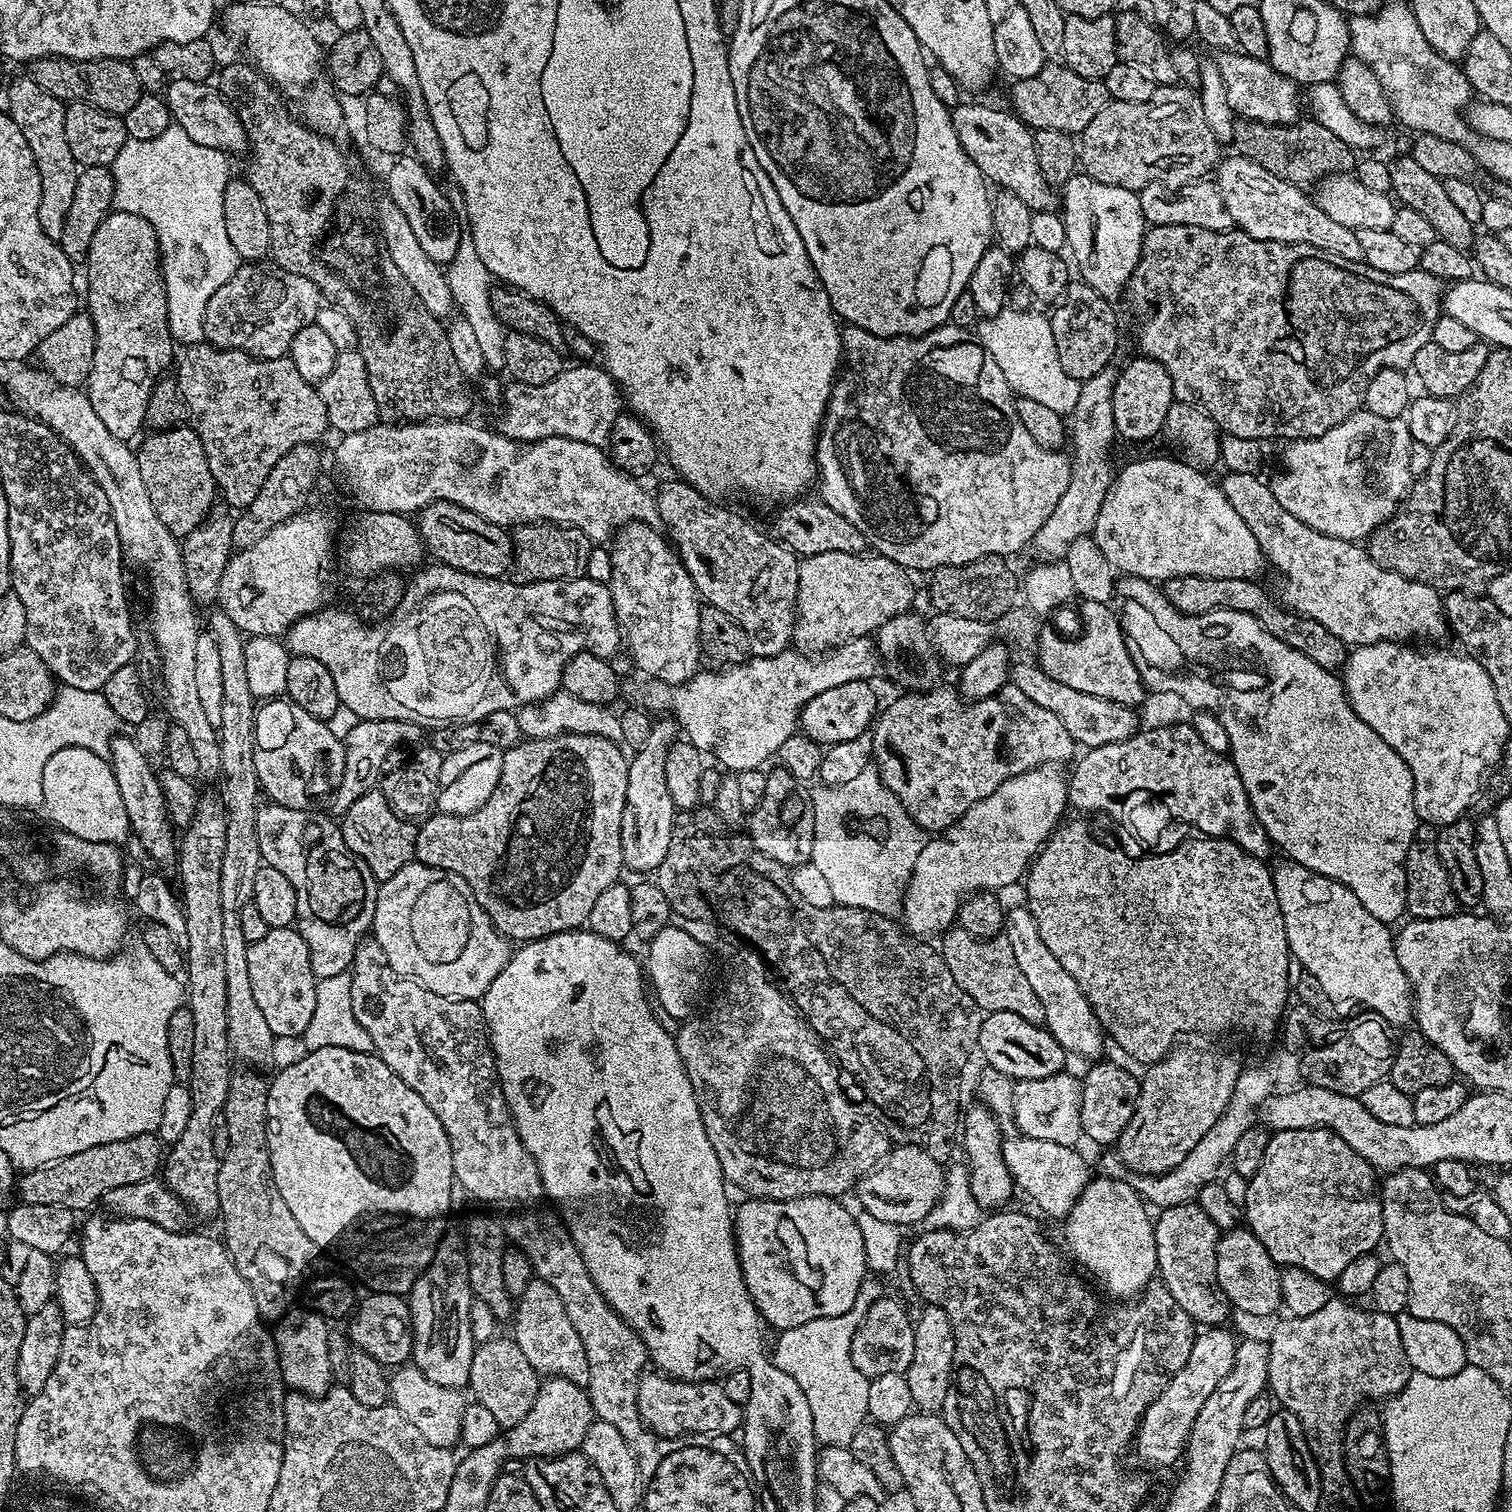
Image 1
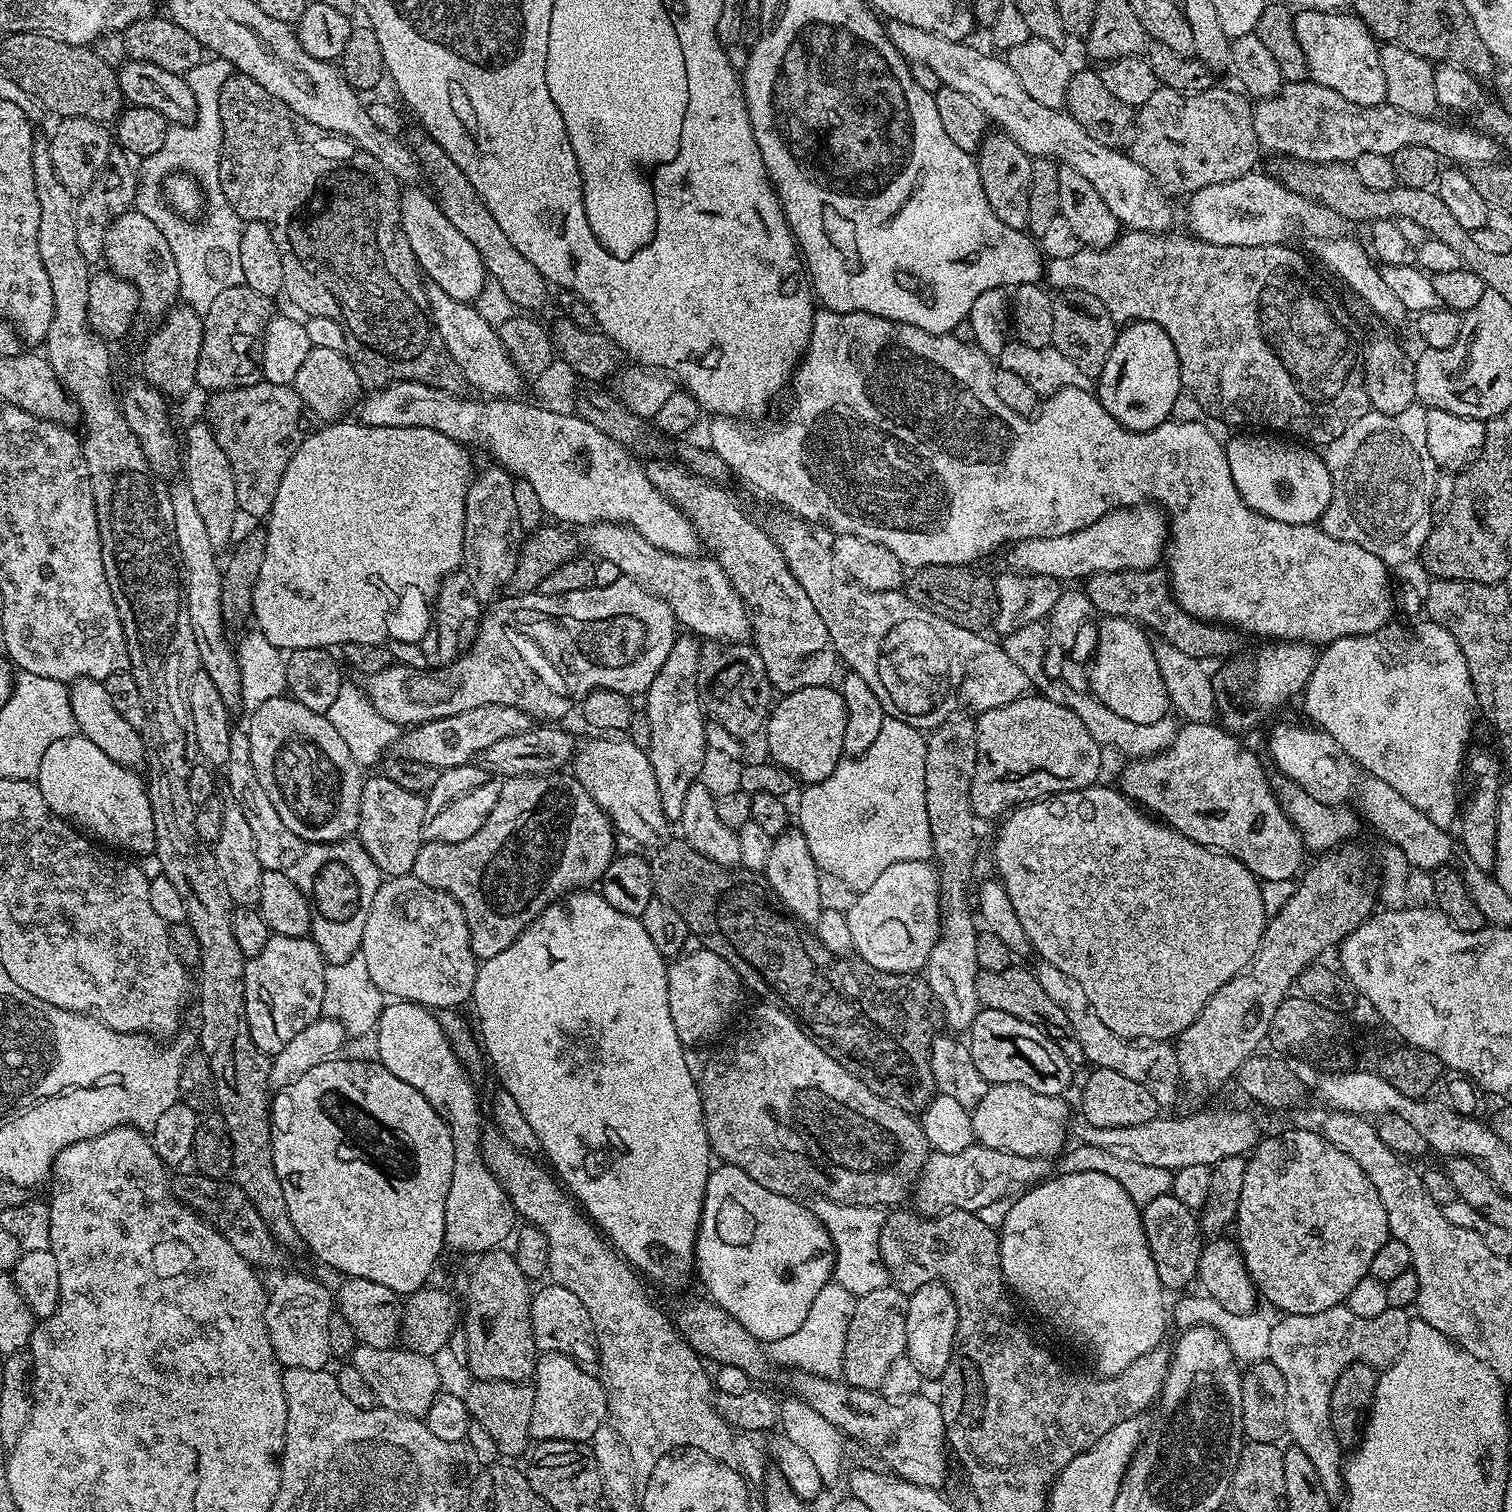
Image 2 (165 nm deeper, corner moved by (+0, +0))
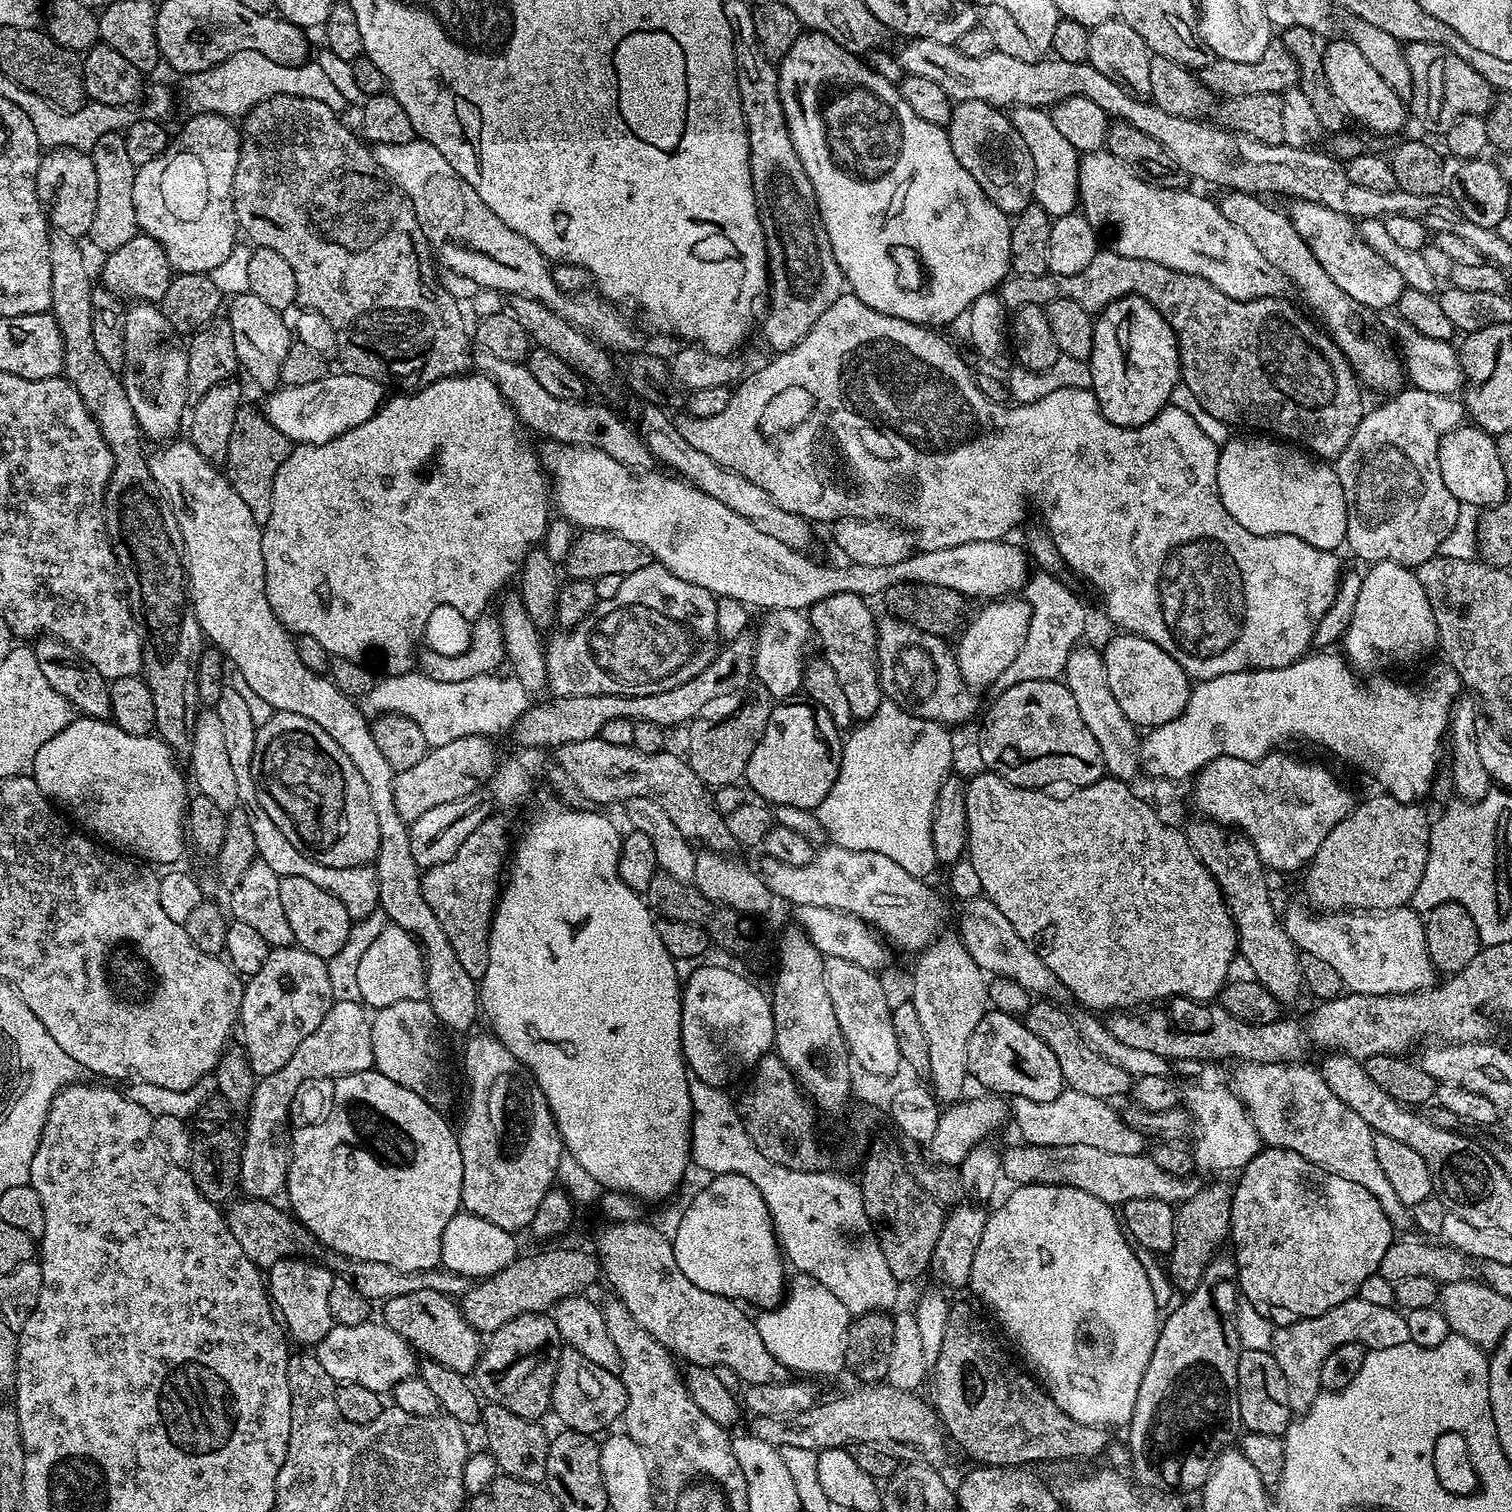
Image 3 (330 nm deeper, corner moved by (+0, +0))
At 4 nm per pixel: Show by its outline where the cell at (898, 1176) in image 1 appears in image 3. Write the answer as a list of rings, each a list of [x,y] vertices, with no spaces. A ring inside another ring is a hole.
[[[1017,1142],[1013,1148],[1003,1149],[1002,1172],[1005,1177],[1009,1176],[1013,1185],[1022,1184],[1065,1184],[1078,1190],[1086,1190],[1086,1194],[1094,1194],[1102,1202],[1113,1206],[1123,1206],[1134,1198],[1158,1198],[1162,1202],[1179,1206],[1186,1203],[1202,1187],[1201,1181],[1196,1181],[1195,1175],[1179,1176],[1170,1174],[1158,1166],[1158,1162],[1152,1160],[1148,1154],[1108,1154],[1097,1147],[1091,1146],[1058,1146],[1057,1148],[1043,1148],[1040,1145]]]

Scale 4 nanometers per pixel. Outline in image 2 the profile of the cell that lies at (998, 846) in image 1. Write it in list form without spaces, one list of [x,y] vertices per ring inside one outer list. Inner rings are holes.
[[[905,858],[902,862],[891,864],[882,870],[882,874],[878,874],[878,878],[874,878],[874,882],[870,887],[861,891],[856,897],[857,900],[853,902],[849,908],[846,908],[846,915],[848,918],[848,925],[850,926],[850,938],[852,939],[852,946],[855,955],[866,961],[870,966],[874,966],[878,970],[894,971],[895,973],[905,973],[906,971],[918,971],[920,969],[927,969],[928,959],[930,958],[930,950],[936,944],[936,939],[940,937],[940,873],[929,861],[924,858]]]

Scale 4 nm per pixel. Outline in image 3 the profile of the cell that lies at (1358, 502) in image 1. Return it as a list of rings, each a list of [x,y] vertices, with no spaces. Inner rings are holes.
[[[1411,386],[1397,391],[1391,398],[1385,400],[1388,401],[1385,404],[1378,405],[1373,412],[1372,409],[1365,411],[1358,430],[1354,430],[1354,438],[1350,438],[1350,442],[1334,460],[1338,482],[1342,482],[1342,494],[1346,498],[1346,514],[1348,515],[1346,548],[1349,548],[1360,560],[1368,560],[1367,562],[1389,560],[1395,564],[1404,564],[1407,568],[1415,569],[1416,565],[1426,562],[1432,556],[1437,555],[1439,544],[1450,534],[1450,530],[1454,528],[1454,522],[1458,519],[1460,501],[1454,498],[1454,494],[1450,494],[1450,490],[1446,490],[1446,482],[1442,482],[1442,470],[1438,466],[1438,446],[1447,432],[1459,428],[1465,423],[1466,409],[1459,399],[1452,396],[1430,394],[1430,390],[1418,390]]]

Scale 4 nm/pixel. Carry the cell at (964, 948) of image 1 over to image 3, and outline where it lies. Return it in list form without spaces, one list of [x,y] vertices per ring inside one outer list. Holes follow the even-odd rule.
[[[1036,1002],[1024,1013],[1023,1024],[1034,1034],[1034,1038],[1042,1038],[1050,1050],[1054,1050],[1054,1058],[1058,1058],[1058,1066],[1062,1066],[1062,1078],[1069,1089],[1080,1094],[1088,1094],[1093,1098],[1111,1101],[1112,1096],[1129,1095],[1134,1083],[1134,1077],[1126,1074],[1118,1066],[1106,1062],[1100,1054],[1090,1050],[1090,1046],[1084,1044],[1080,1031],[1076,1029],[1075,1019],[1063,1012],[1061,1005],[1056,1002]]]

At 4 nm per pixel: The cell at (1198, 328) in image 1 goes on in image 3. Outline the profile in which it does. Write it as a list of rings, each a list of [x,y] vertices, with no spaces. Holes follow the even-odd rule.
[[[1111,250],[1097,251],[1094,262],[1078,274],[1009,275],[1000,285],[998,295],[1009,310],[1027,304],[1046,306],[1058,298],[1066,298],[1070,302],[1078,302],[1082,310],[1093,314],[1100,313],[1110,306],[1110,302],[1123,296],[1146,298],[1146,302],[1150,302],[1150,306],[1154,306],[1154,310],[1158,310],[1158,314],[1162,314],[1174,330],[1176,342],[1180,345],[1182,383],[1190,389],[1194,398],[1198,398],[1198,402],[1202,402],[1206,411],[1226,425],[1245,424],[1248,427],[1245,429],[1275,434],[1285,441],[1303,446],[1320,458],[1339,456],[1350,438],[1354,438],[1354,430],[1358,430],[1366,411],[1364,396],[1360,393],[1362,384],[1344,352],[1331,336],[1323,331],[1316,332],[1315,326],[1290,301],[1280,296],[1235,300],[1194,274],[1182,274],[1178,270],[1170,270],[1170,266],[1142,258],[1126,258]]]

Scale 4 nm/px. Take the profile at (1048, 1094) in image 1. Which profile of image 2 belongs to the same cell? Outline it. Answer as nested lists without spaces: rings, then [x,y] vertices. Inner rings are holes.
[[[993,1084],[986,1098],[971,1109],[972,1135],[986,1148],[1015,1156],[1052,1158],[1056,1151],[1055,1156],[1065,1147],[1064,1135],[1070,1132],[1066,1101],[1064,1096],[1038,1094],[1021,1084]]]

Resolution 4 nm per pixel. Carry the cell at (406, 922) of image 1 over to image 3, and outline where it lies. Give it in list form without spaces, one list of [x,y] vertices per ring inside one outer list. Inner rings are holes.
[[[388,923],[382,930],[382,934],[378,934],[374,942],[370,942],[366,954],[362,954],[362,962],[358,962],[358,990],[361,1001],[372,1010],[391,1006],[394,1002],[400,1002],[403,999],[425,999],[428,991],[424,973],[424,951],[420,949],[419,942],[406,930],[402,930],[394,923]]]

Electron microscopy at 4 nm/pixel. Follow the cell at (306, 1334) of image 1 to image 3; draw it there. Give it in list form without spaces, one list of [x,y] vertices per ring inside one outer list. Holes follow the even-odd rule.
[[[308,1258],[280,1260],[266,1272],[266,1287],[275,1311],[287,1335],[293,1341],[296,1339],[300,1346],[317,1345],[333,1326],[330,1314],[330,1286],[334,1279],[333,1273],[328,1273],[322,1265],[311,1264],[310,1261],[312,1260]]]

